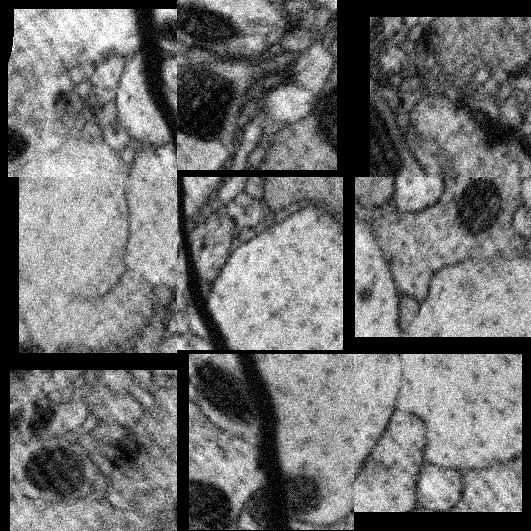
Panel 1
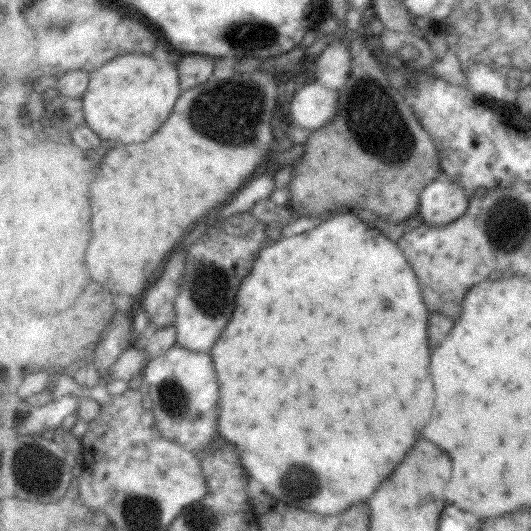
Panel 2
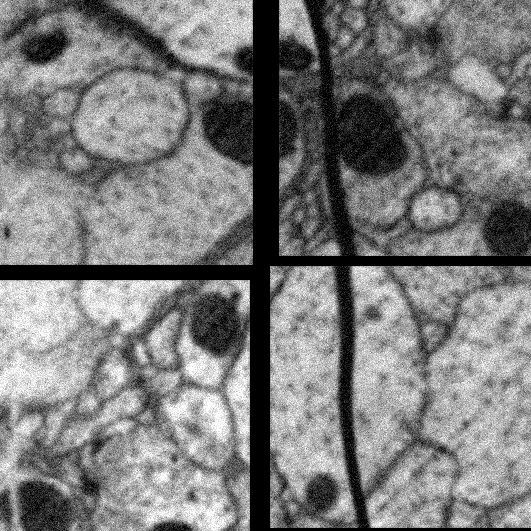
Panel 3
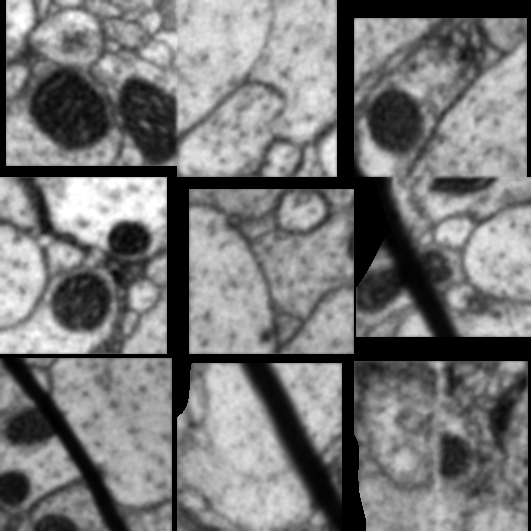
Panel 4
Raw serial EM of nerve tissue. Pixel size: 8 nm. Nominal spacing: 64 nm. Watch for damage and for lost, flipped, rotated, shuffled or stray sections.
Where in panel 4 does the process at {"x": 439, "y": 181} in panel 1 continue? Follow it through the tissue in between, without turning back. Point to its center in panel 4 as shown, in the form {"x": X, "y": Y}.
{"x": 300, "y": 210}

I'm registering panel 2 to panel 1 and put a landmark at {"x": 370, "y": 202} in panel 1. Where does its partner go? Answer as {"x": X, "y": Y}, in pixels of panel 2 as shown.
{"x": 402, "y": 219}

